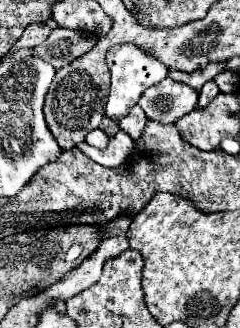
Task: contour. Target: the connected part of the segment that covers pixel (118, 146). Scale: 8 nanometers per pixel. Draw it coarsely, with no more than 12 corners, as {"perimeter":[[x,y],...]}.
{"perimeter":[[117,132],[107,148],[80,143],[78,148],[103,166],[121,166],[133,140]]}

